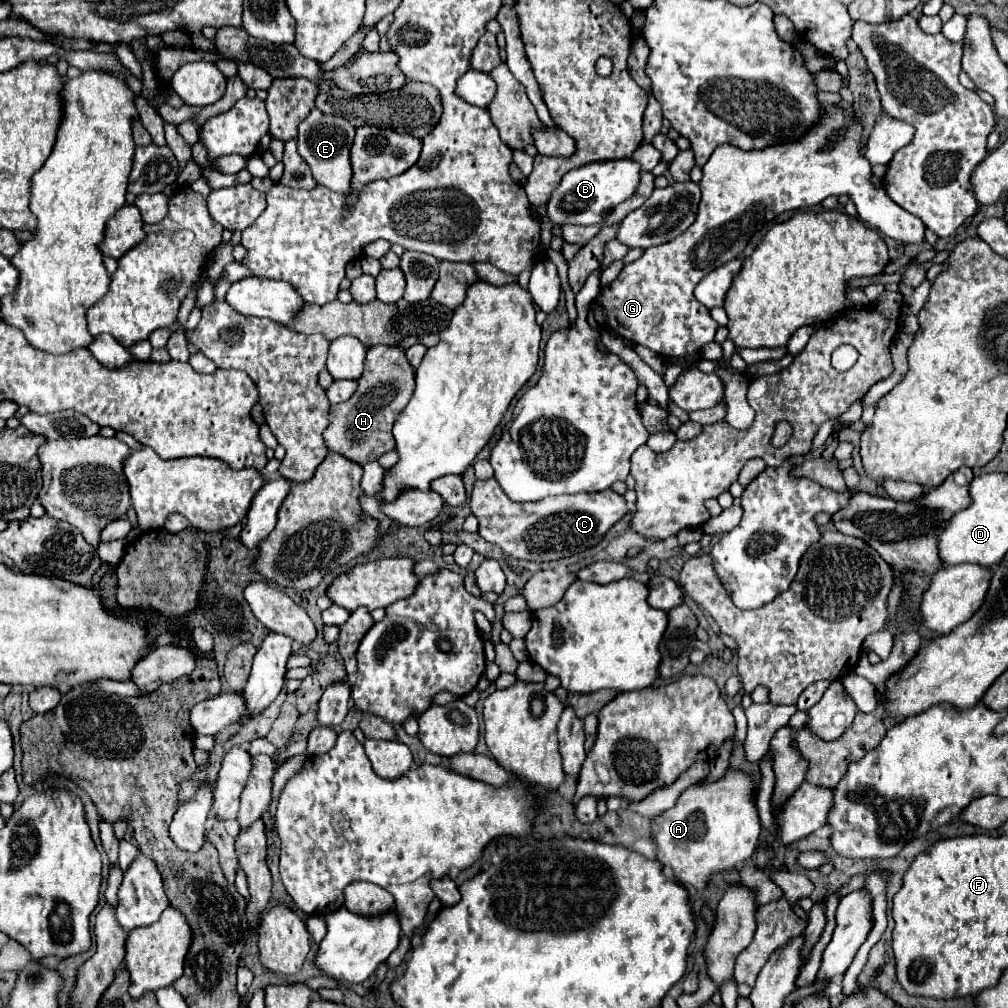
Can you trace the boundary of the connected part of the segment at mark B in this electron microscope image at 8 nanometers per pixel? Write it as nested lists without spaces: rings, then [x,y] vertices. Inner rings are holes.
[[[608,159],[592,161],[588,165],[568,171],[548,201],[548,215],[556,225],[600,225],[612,209],[630,199],[640,183],[640,163],[634,159]]]

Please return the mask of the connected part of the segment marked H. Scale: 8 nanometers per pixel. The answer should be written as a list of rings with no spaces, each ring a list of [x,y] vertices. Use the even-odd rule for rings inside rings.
[[[390,345],[370,347],[356,393],[348,401],[330,407],[330,425],[324,431],[326,447],[352,461],[358,461],[360,465],[366,461],[376,461],[382,453],[394,449],[394,417],[398,417],[400,409],[408,405],[412,391],[414,369],[406,359],[404,349]]]

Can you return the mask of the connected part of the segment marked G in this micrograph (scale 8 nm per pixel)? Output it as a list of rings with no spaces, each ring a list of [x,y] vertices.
[[[832,105],[824,107],[818,121],[796,141],[752,151],[744,151],[726,143],[718,145],[710,155],[708,163],[702,167],[702,199],[698,205],[696,221],[690,225],[690,229],[686,229],[674,241],[644,249],[642,257],[628,263],[620,271],[616,281],[604,287],[598,295],[598,301],[606,309],[606,327],[624,339],[630,339],[632,343],[650,347],[660,357],[686,357],[700,353],[700,349],[706,343],[714,341],[718,323],[712,319],[710,309],[704,307],[698,299],[694,299],[696,283],[712,269],[738,257],[744,251],[752,233],[760,229],[760,225],[772,221],[776,215],[784,211],[818,205],[828,195],[848,195],[858,209],[858,217],[874,229],[882,231],[884,235],[900,243],[922,243],[922,221],[918,221],[918,217],[914,217],[912,213],[906,213],[900,205],[894,205],[894,201],[886,197],[886,191],[872,183],[872,167],[862,155],[862,129],[864,125],[856,113],[850,115],[848,111],[842,111],[838,105]]]

